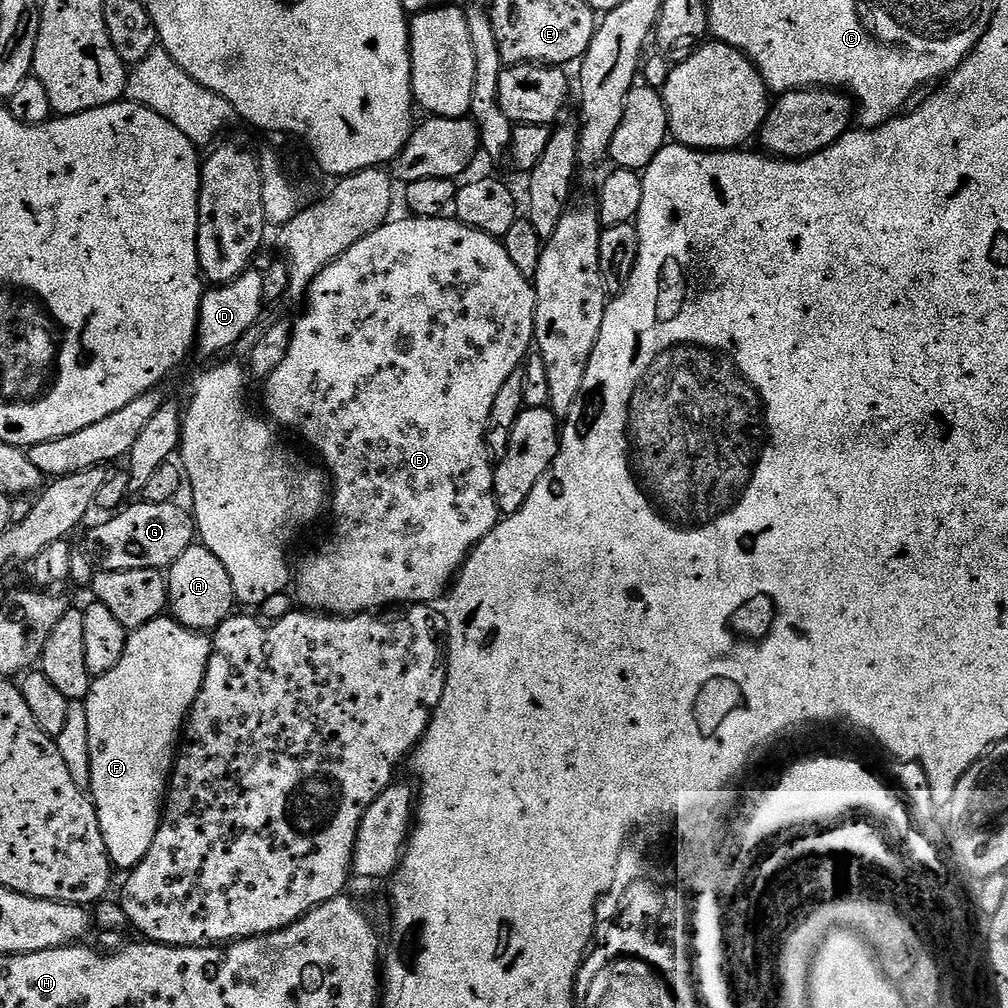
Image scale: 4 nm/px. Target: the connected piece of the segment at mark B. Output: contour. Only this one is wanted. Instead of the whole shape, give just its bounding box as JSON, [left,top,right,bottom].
[263,216,536,616]

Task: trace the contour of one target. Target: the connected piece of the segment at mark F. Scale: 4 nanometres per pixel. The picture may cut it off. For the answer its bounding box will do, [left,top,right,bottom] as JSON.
[84,614,212,869]

